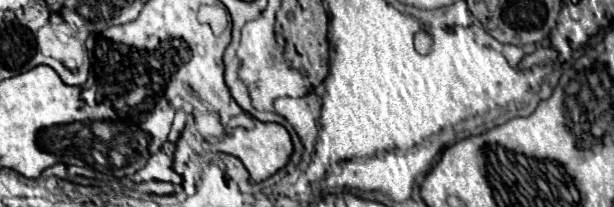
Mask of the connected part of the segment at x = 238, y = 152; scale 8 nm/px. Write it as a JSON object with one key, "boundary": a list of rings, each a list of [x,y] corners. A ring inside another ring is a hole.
{"boundary":[[[256,120],[254,130],[244,130],[244,128],[236,128],[236,130],[228,130],[226,140],[218,142],[214,146],[214,152],[228,152],[236,158],[242,160],[242,164],[246,166],[246,170],[250,172],[250,178],[254,182],[262,182],[270,176],[274,176],[290,158],[292,154],[292,140],[290,134],[284,126],[280,124],[262,124]]]}

